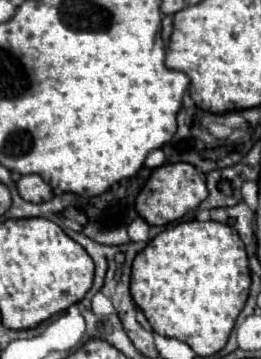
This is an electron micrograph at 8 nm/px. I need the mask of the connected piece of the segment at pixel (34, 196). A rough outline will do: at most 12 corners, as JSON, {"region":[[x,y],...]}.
{"region":[[23,175],[17,191],[25,201],[43,203],[53,189],[39,175]]}

